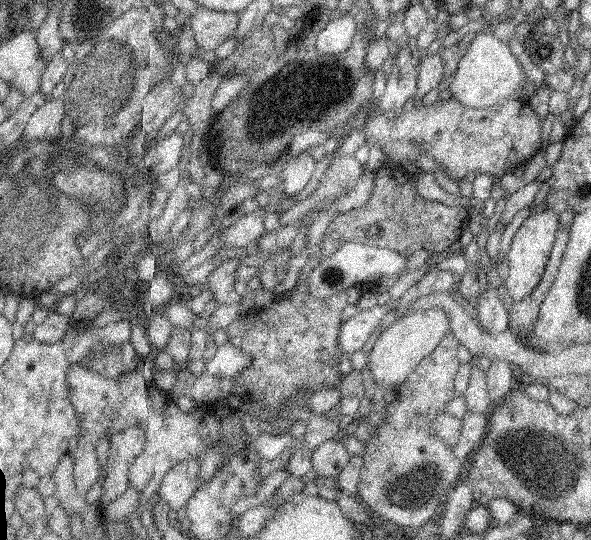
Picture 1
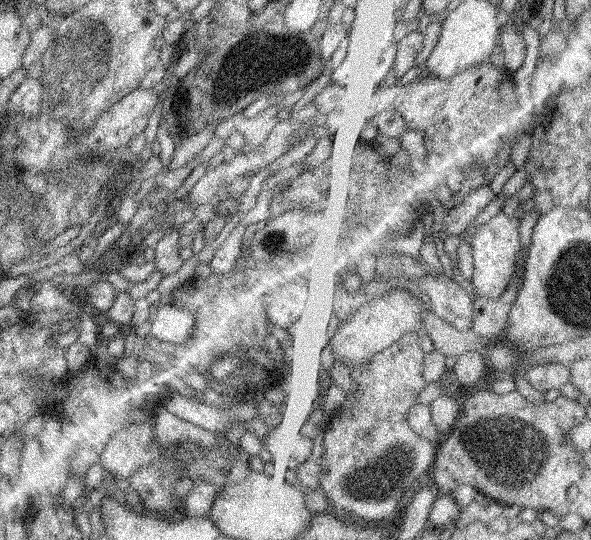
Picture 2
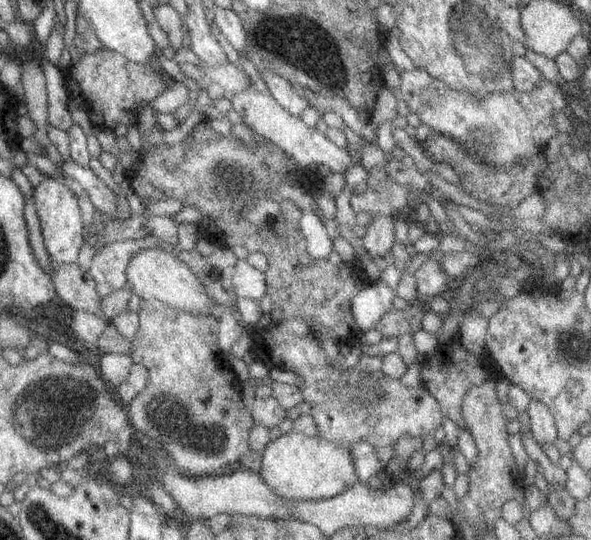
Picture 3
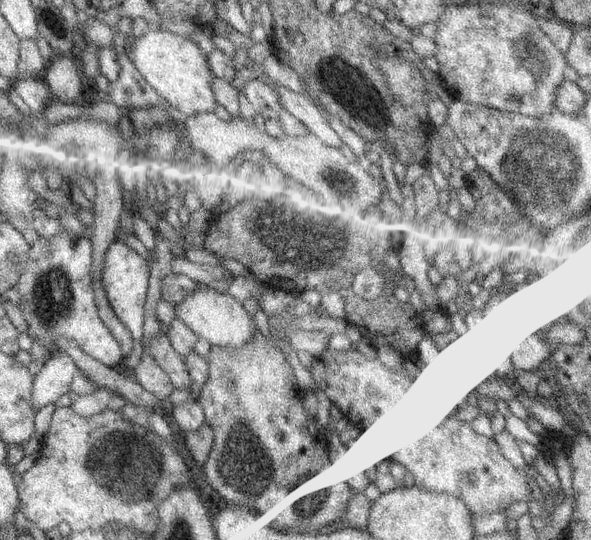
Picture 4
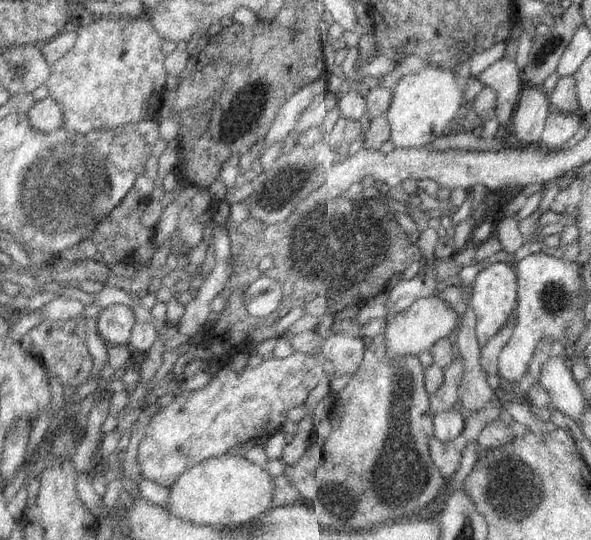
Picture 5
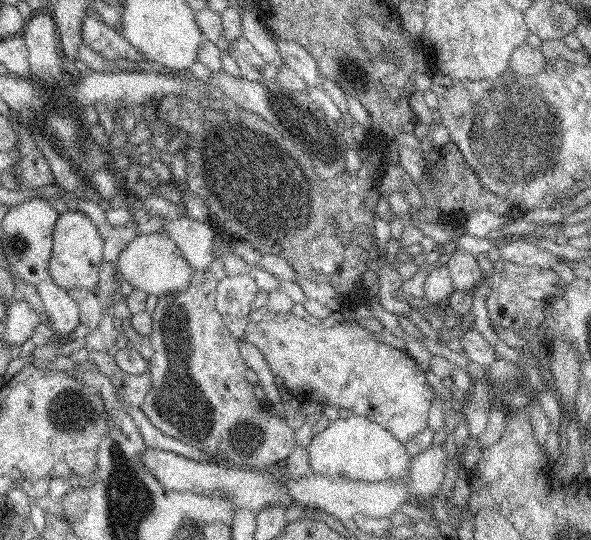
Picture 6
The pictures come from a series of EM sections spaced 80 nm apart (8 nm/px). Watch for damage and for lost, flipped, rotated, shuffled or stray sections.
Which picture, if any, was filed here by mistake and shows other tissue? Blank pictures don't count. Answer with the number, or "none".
none

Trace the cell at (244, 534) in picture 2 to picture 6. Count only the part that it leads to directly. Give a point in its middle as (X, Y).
(352, 448)

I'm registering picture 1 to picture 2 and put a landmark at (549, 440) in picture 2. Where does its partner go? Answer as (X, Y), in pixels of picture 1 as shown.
(586, 450)

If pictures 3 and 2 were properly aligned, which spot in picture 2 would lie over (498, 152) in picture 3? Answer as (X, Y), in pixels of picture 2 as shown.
(63, 179)

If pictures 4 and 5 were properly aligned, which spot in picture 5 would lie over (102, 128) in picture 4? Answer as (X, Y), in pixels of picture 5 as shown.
(499, 162)

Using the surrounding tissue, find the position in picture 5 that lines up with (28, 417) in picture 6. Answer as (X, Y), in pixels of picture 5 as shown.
(556, 496)

